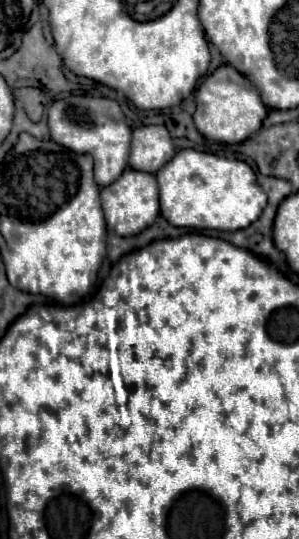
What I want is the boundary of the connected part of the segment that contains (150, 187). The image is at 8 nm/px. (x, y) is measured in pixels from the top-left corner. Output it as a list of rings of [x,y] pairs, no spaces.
[[[127,167],[115,183],[101,189],[101,205],[103,205],[107,229],[111,229],[113,233],[117,233],[121,237],[137,235],[143,229],[147,229],[149,225],[153,225],[153,221],[159,215],[157,181],[151,173],[143,173],[143,171],[135,171],[135,169]]]

